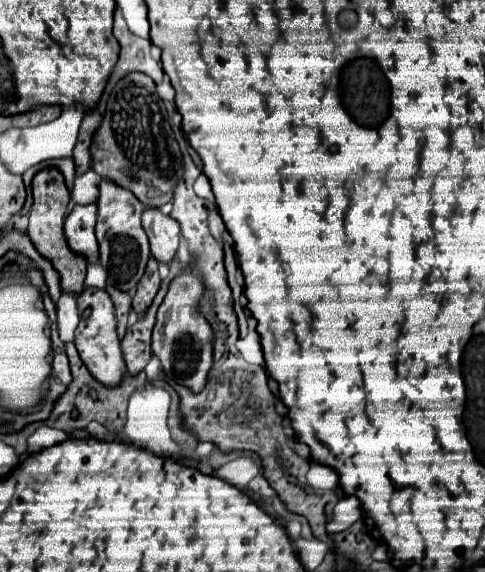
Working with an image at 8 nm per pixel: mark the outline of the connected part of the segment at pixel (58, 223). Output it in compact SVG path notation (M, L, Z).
M46 168L38 172L32 180L32 194L34 194L34 204L30 212L30 226L28 226L28 236L34 244L34 248L52 262L54 270L60 276L60 288L62 292L70 290L70 294L80 294L84 290L84 278L86 278L86 260L82 256L74 254L64 238L64 216L66 216L66 206L70 202L70 192L64 184L64 176L56 168Z

